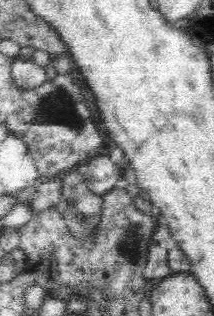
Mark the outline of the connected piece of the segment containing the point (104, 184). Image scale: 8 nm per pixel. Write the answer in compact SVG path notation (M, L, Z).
M96 156L80 169L88 190L96 195L103 197L122 185L122 167L112 163L108 156Z

